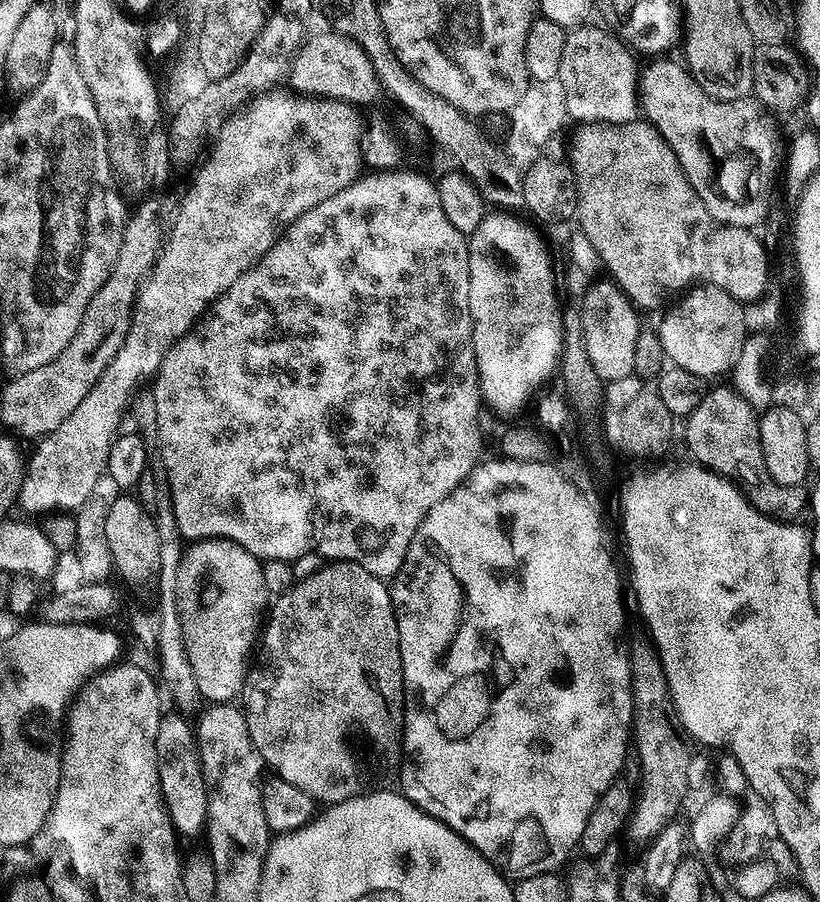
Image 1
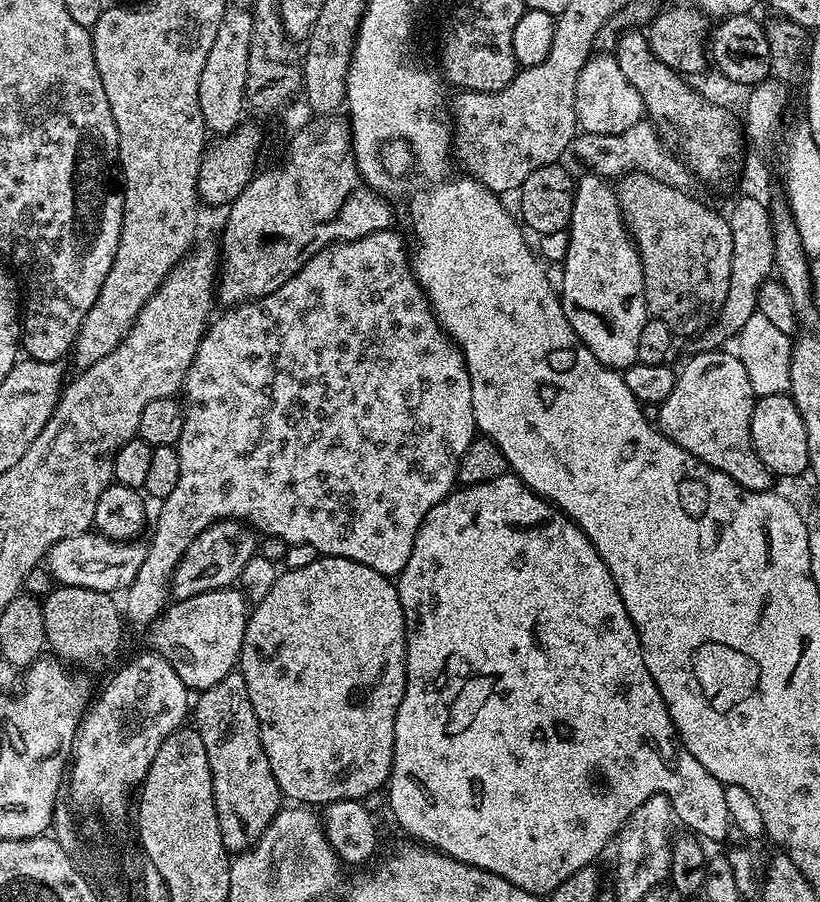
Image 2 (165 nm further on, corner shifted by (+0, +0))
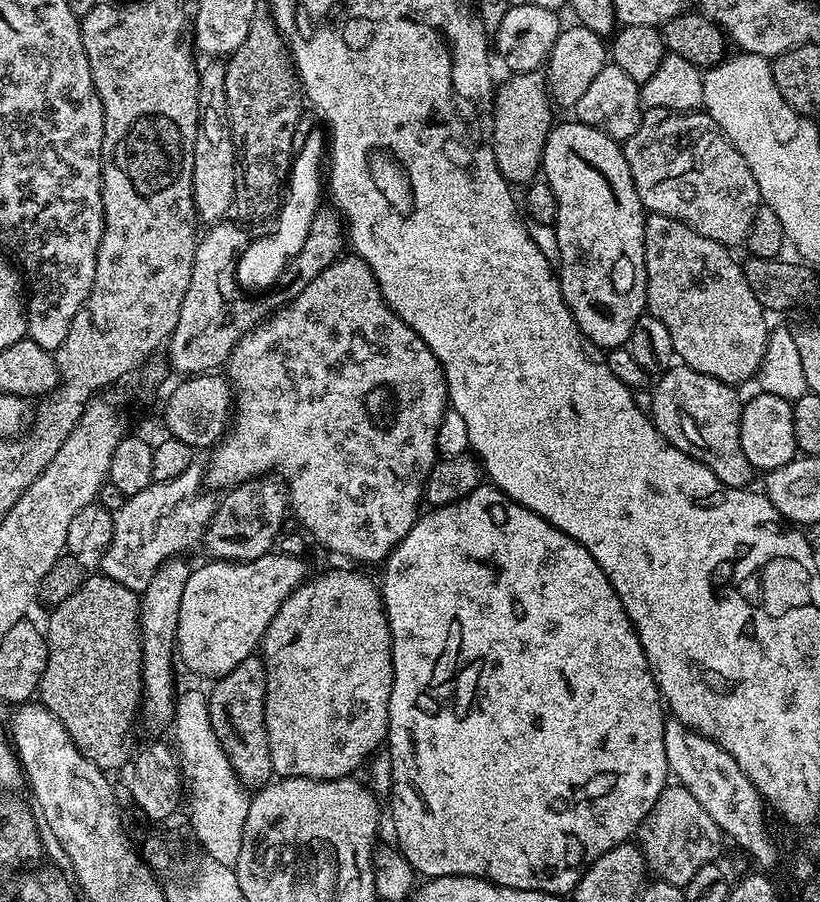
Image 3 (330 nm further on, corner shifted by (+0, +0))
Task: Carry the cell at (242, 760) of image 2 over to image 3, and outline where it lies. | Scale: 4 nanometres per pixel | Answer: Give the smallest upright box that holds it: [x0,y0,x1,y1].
[207,655,273,790]

